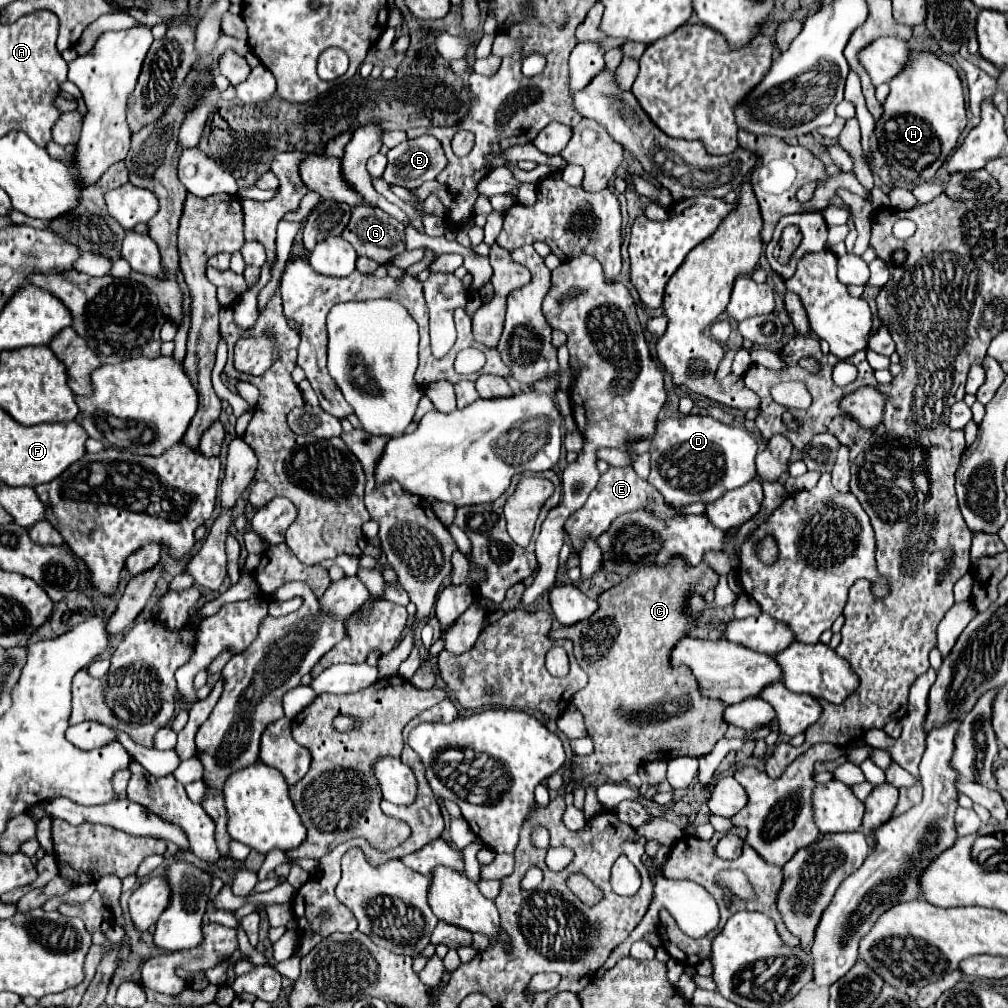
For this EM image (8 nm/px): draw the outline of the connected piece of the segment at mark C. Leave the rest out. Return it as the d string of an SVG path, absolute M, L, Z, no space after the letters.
M675 559L669 567L643 567L635 575L629 575L619 585L603 591L597 599L599 609L587 619L579 621L577 625L561 627L559 631L551 631L553 637L567 637L575 645L575 659L589 675L589 683L583 691L575 693L571 703L581 711L585 719L587 735L595 743L595 751L587 757L573 757L571 773L573 777L589 777L589 775L605 775L615 783L623 783L629 775L637 773L637 767L655 761L655 759L669 759L679 755L701 757L713 751L715 743L725 735L727 723L723 723L723 703L705 699L699 689L697 681L687 671L687 667L671 667L667 663L669 649L687 635L691 621L697 615L689 615L683 611L685 597L691 589L697 593L705 593L715 589L719 583L719 575L707 565L699 563L697 567L687 567L683 559Z

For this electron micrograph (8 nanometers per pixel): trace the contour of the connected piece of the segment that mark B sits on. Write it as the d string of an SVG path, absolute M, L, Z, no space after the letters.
M431 135L407 139L387 153L387 169L383 179L391 185L415 189L425 181L433 181L445 167L447 157L441 141Z

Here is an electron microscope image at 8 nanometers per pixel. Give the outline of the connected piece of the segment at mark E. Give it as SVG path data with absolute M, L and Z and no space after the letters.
M609 467L601 475L601 479L599 479L595 491L589 495L587 503L579 511L571 513L567 523L565 523L565 529L567 529L567 533L571 537L571 543L573 543L573 549L579 551L585 537L597 539L603 531L607 531L607 527L611 525L615 515L621 515L621 513L627 513L627 511L635 511L639 507L647 507L649 511L653 511L659 517L675 515L675 511L663 501L663 497L659 497L659 493L645 479L641 479L633 471L633 467Z

